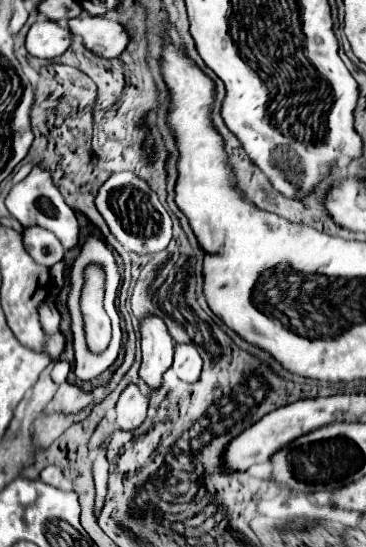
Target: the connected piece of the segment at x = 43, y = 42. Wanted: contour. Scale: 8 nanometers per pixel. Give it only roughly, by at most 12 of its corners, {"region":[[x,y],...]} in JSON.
{"region":[[39,17],[25,45],[33,57],[55,59],[69,49],[67,27]]}

